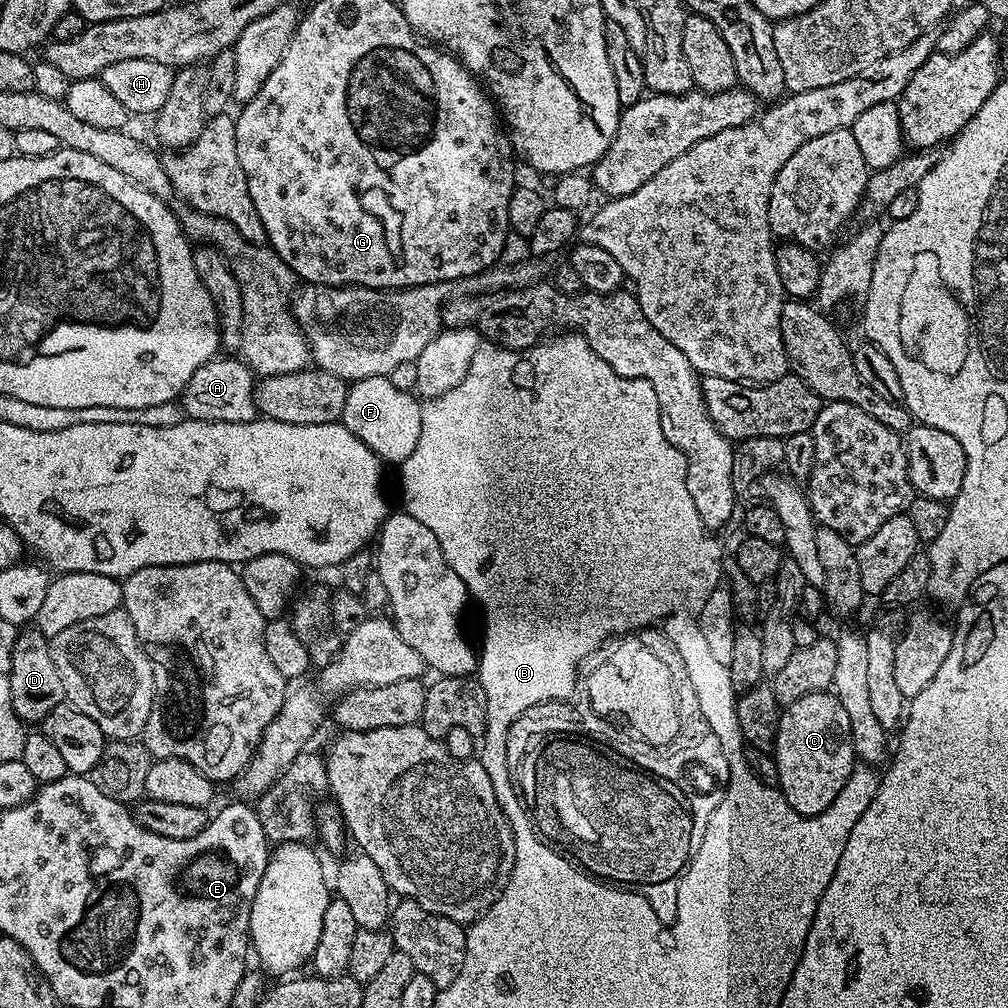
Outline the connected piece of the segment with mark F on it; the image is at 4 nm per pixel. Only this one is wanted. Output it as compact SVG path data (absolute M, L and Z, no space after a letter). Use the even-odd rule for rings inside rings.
M387 376L362 378L348 384L346 404L342 406L339 423L344 424L350 434L366 442L366 446L374 450L374 454L379 456L385 465L399 466L406 458L410 458L410 454L414 454L414 446L418 446L418 434L422 434L422 404L412 392L398 390L398 386L394 386L394 382L390 382Z

